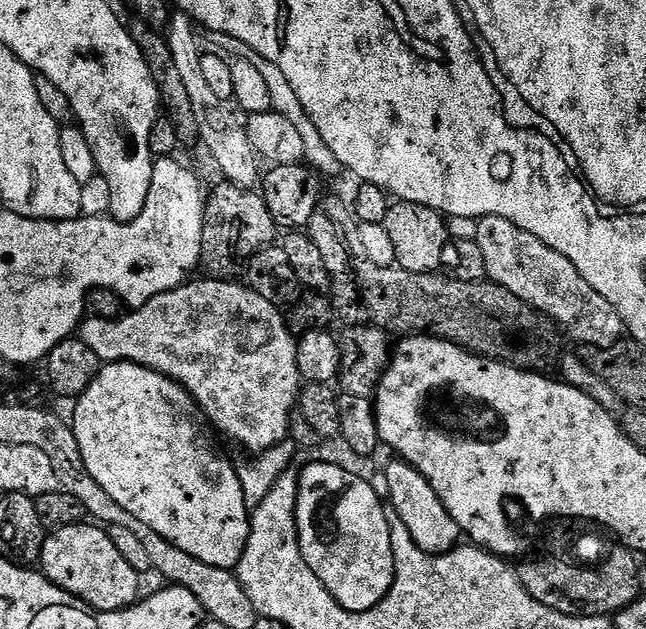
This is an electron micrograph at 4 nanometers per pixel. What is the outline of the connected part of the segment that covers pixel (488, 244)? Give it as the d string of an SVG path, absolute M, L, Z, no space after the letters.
M486 216L479 221L478 243L488 263L488 276L495 283L555 320L569 333L572 331L582 343L592 348L609 348L625 339L626 325L618 309L582 278L570 258L546 246L534 234L501 216Z

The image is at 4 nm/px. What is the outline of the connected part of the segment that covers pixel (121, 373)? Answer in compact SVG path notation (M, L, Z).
M112 362L75 404L76 420L71 421L72 431L78 438L83 467L86 472L88 468L97 486L118 507L125 508L132 520L140 520L180 551L210 566L235 569L252 535L250 500L243 490L237 465L216 453L204 429L206 420L202 409L191 394L177 380L152 368Z

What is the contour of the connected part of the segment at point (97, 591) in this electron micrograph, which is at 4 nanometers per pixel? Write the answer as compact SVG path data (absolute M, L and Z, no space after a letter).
M92 522L55 529L45 539L44 550L38 560L44 563L42 571L48 579L72 596L85 600L99 612L118 612L122 608L131 608L141 599L141 573L130 566L126 558L122 558L118 546L114 546L107 531L103 527L95 528Z

